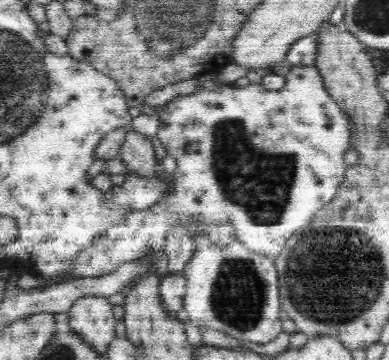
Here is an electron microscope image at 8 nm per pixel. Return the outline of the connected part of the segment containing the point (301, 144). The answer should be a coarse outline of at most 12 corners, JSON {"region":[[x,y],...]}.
{"region":[[316,65],[160,106],[173,193],[74,268],[114,272],[188,222],[278,257],[339,193],[352,117]]}

